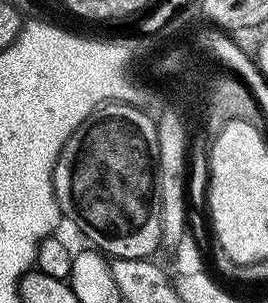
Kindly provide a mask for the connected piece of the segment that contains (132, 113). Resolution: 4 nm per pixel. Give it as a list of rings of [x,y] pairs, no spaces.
[[[109,103],[97,109],[91,120],[74,130],[52,167],[52,187],[62,195],[63,204],[72,208],[77,227],[100,253],[112,259],[148,259],[162,243],[160,214],[154,204],[156,121],[142,110],[127,103]]]

